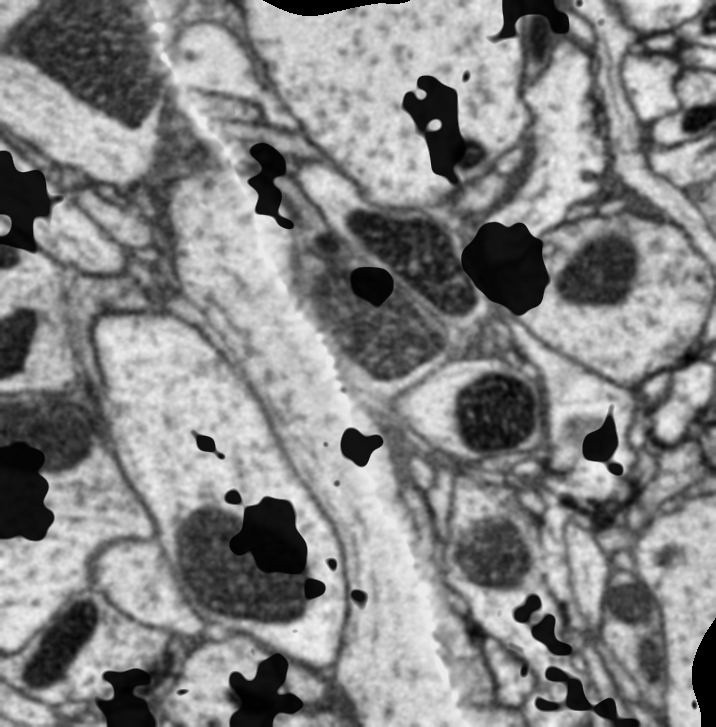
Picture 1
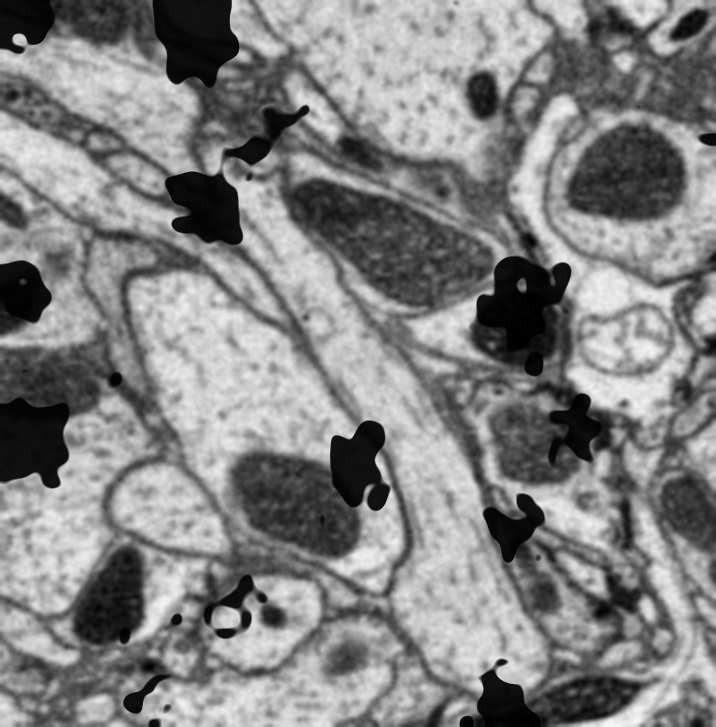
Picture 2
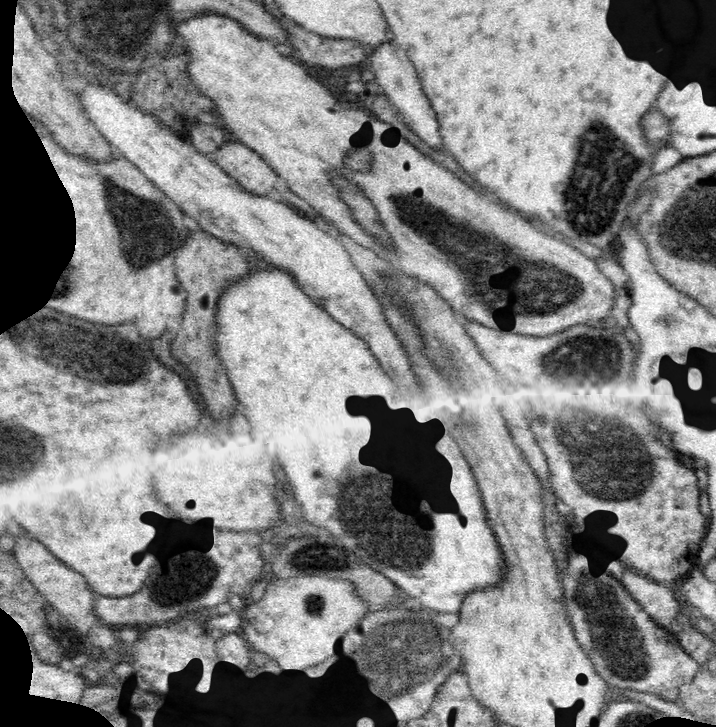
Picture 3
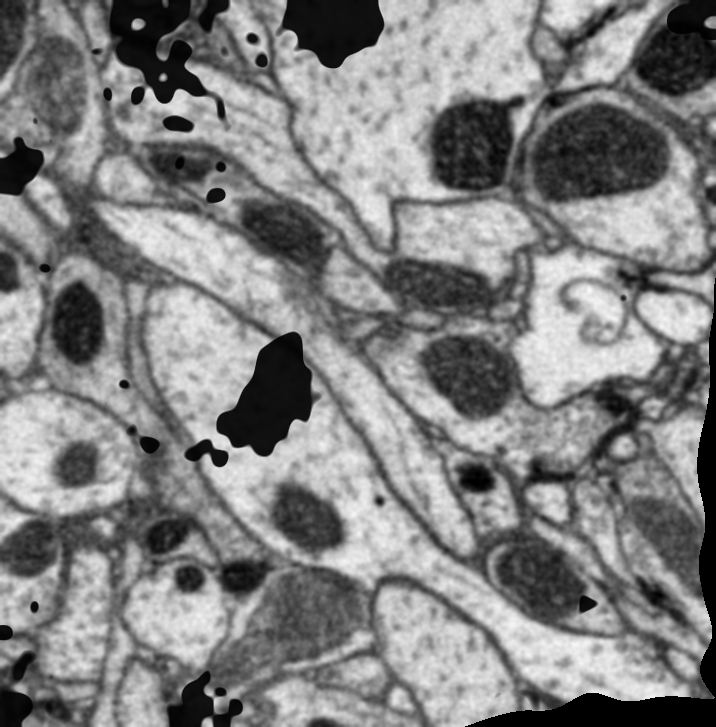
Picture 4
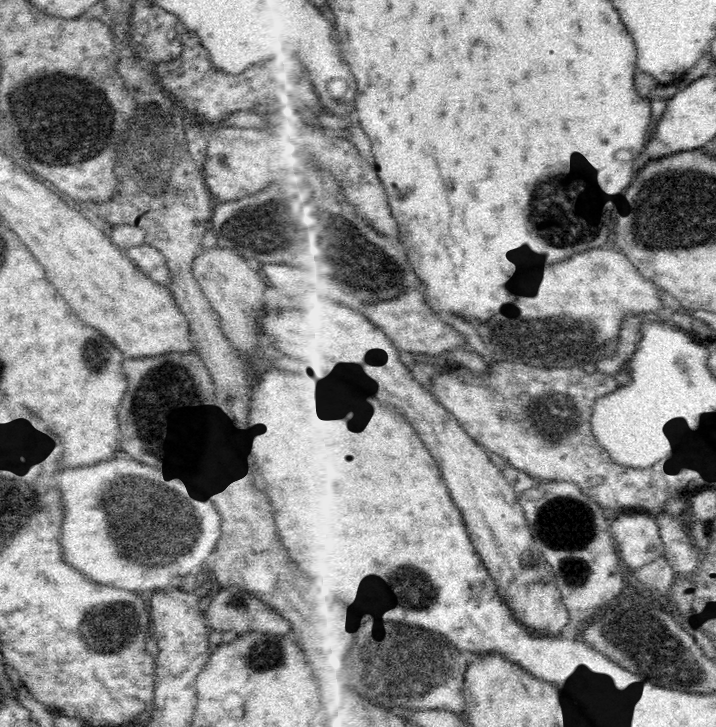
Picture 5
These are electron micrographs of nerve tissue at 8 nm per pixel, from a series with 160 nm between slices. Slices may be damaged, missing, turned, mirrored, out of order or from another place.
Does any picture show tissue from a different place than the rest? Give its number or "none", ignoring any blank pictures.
none

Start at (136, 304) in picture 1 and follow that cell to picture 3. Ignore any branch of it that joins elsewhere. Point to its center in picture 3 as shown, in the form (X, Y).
(205, 266)

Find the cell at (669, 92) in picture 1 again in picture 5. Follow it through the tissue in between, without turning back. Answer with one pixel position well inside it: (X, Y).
(674, 11)

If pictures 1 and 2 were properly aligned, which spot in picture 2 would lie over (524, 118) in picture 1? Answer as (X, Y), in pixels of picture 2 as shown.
(528, 32)

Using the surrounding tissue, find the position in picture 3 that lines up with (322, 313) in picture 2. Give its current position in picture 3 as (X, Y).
(403, 319)

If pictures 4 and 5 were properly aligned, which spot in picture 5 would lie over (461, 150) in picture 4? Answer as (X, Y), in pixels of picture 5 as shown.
(551, 201)

